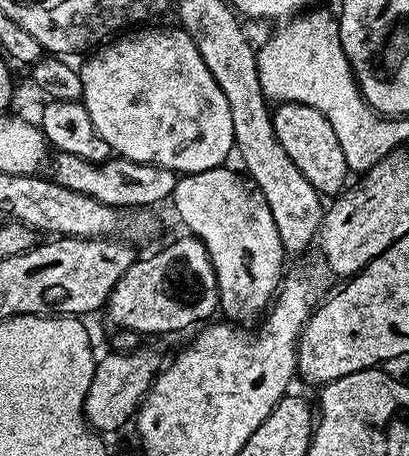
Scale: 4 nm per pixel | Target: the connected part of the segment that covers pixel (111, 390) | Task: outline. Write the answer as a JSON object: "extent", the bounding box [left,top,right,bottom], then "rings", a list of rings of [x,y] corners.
{"extent":[84,347,162,435],"rings":[[[146,347],[136,348],[132,353],[106,353],[105,357],[101,356],[97,360],[94,379],[90,379],[90,391],[84,404],[85,419],[101,435],[109,435],[135,418],[136,410],[152,386],[152,380],[162,368],[159,355]]]}

